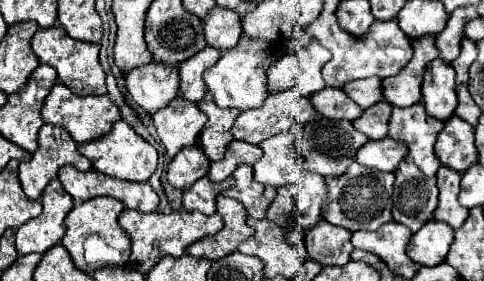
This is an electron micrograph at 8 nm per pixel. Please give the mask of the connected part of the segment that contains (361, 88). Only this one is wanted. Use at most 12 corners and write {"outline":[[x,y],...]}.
{"outline":[[381,79],[347,83],[345,93],[363,109],[383,99]]}

